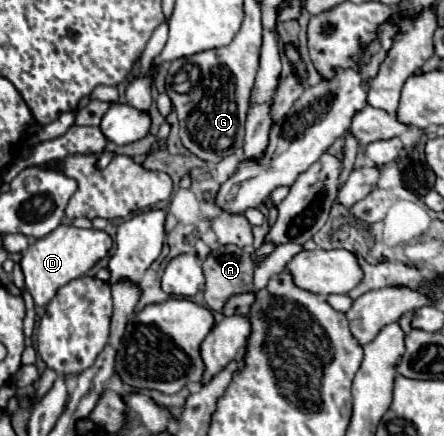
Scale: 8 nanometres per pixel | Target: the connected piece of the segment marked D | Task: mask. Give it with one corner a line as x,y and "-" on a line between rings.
60,224
60,228
50,232
44,240
34,240
28,246
28,250
22,252
22,262
20,262
26,278
26,288
32,294
34,302
38,306
46,306
54,298
58,288
86,274
98,260
102,260
108,254
110,248
112,248
112,238
104,230
96,228
84,230
66,224

